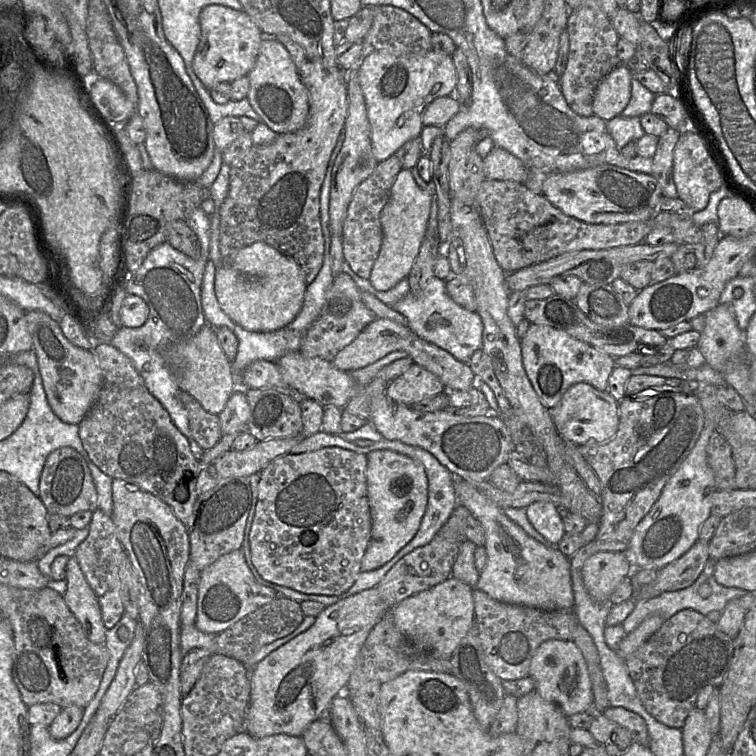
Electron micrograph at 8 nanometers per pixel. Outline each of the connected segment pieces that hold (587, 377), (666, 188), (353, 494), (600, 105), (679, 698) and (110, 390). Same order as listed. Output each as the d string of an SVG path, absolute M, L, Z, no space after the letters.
M532 324L520 340L522 362L525 372L541 403L547 408L555 407L564 393L576 383L588 383L599 391L607 391L608 379L615 367L615 359L597 348L574 338L562 330L551 326Z
M669 127L658 138L656 152L652 158L652 176L658 181L662 195L670 198L678 198L676 186L673 180L673 154L680 132Z
M324 447L297 455L283 455L260 471L249 543L253 565L263 579L300 593L318 595L340 595L354 584L361 572L372 530L366 467L364 454Z
M619 64L597 85L592 102L593 115L609 121L621 115L631 97L632 72Z
M684 609L667 619L656 633L625 659L624 663L646 711L660 723L670 728L682 729L686 718L696 708L700 691L708 685L715 688L722 685L730 669L733 653L734 638L722 632L718 625L705 615L692 609Z
M95 342L91 349L101 369L103 383L87 415L78 424L79 437L92 462L105 474L125 480L129 485L148 492L165 502L187 527L192 526L192 513L199 497L197 478L203 469L190 449L189 439L173 423L168 411L148 391L133 362L110 343Z

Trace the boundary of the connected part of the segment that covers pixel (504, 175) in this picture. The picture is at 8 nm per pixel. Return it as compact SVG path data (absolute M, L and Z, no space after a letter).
M496 146L483 158L483 171L488 180L510 180L524 184L528 177L528 170L520 159Z

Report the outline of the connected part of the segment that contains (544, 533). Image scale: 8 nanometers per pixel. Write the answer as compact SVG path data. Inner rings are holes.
M544 501L534 502L525 509L533 528L550 544L557 545L565 534L562 510Z

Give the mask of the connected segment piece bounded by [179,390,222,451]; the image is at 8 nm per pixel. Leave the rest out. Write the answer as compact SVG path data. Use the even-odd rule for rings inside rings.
M184 390L179 391L179 400L188 413L192 438L204 451L212 449L222 437L219 416L207 412Z

